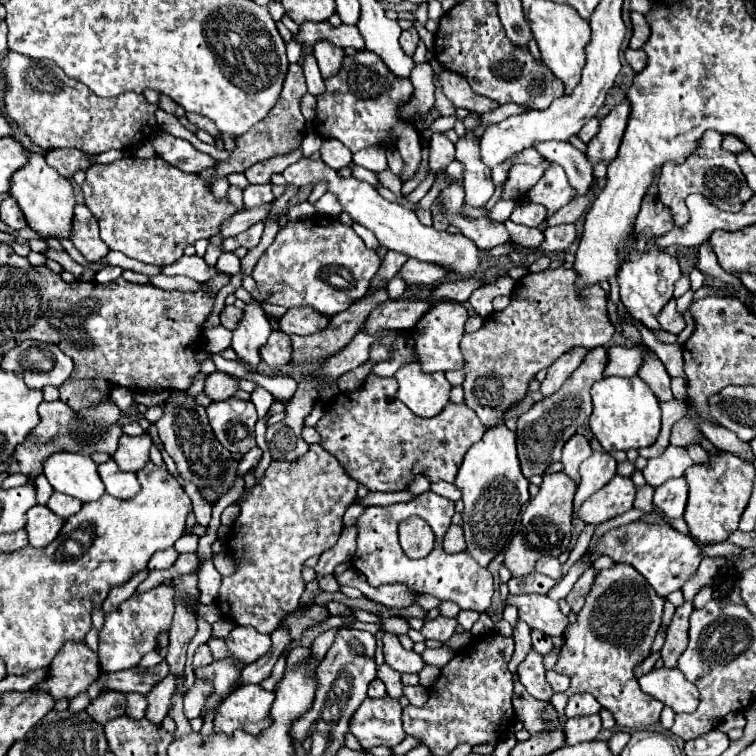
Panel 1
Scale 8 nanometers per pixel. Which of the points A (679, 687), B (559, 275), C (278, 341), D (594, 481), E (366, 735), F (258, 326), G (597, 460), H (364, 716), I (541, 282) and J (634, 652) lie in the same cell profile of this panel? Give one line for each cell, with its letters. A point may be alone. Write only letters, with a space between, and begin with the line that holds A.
A
B I
C
D G
E H
F
J

